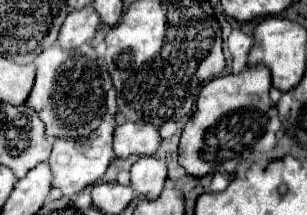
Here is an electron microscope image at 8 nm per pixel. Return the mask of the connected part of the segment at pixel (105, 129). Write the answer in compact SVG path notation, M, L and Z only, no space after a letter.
M106 115L102 125L98 127L98 131L94 133L94 137L88 139L88 143L82 145L82 141L54 141L52 153L46 161L52 169L52 187L58 187L62 191L62 195L72 197L74 193L82 191L84 187L96 183L106 173L110 161L114 159L114 153L112 153L114 127L116 127L116 119L112 115Z

